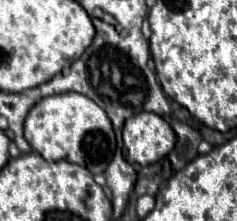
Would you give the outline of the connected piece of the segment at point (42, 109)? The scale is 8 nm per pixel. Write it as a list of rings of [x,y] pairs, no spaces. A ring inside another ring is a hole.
[[[80,93],[50,95],[38,101],[24,121],[24,137],[46,161],[66,159],[86,167],[92,175],[104,173],[116,151],[116,137],[106,111]]]

